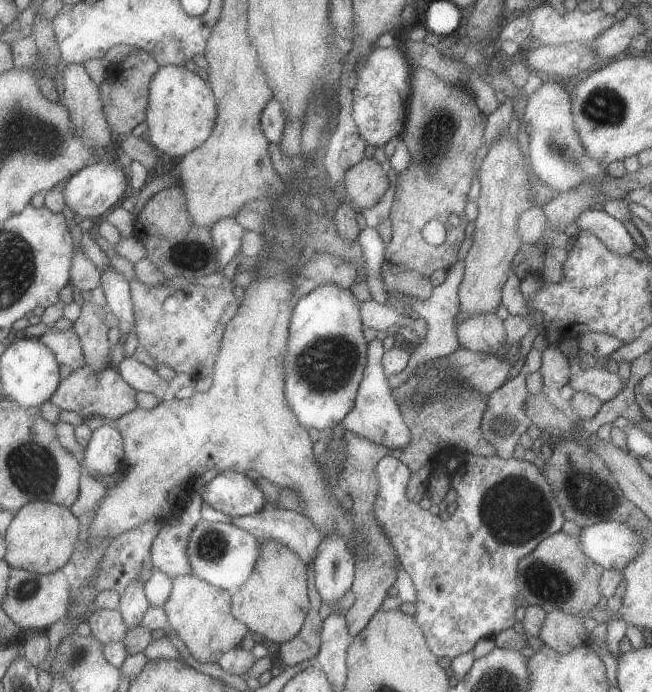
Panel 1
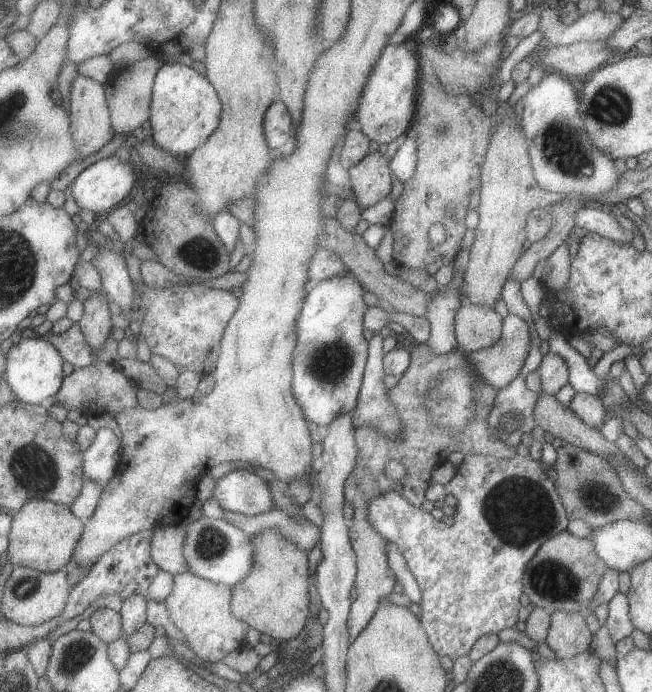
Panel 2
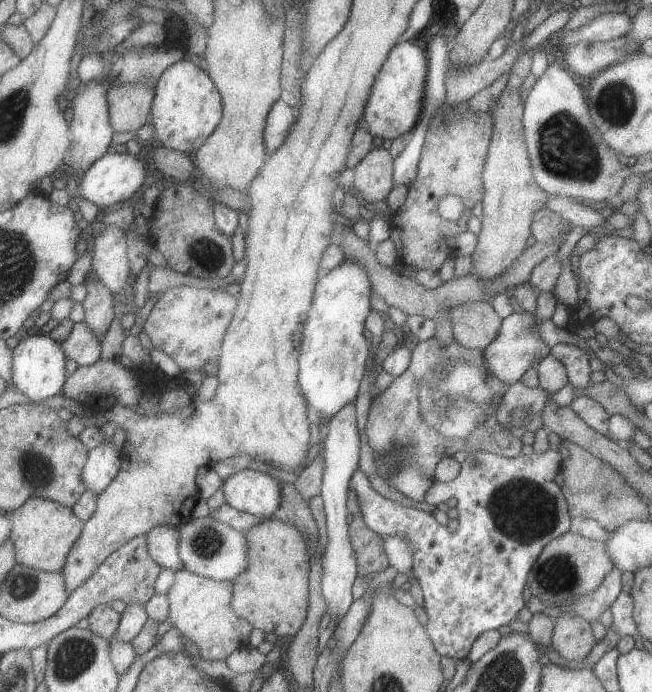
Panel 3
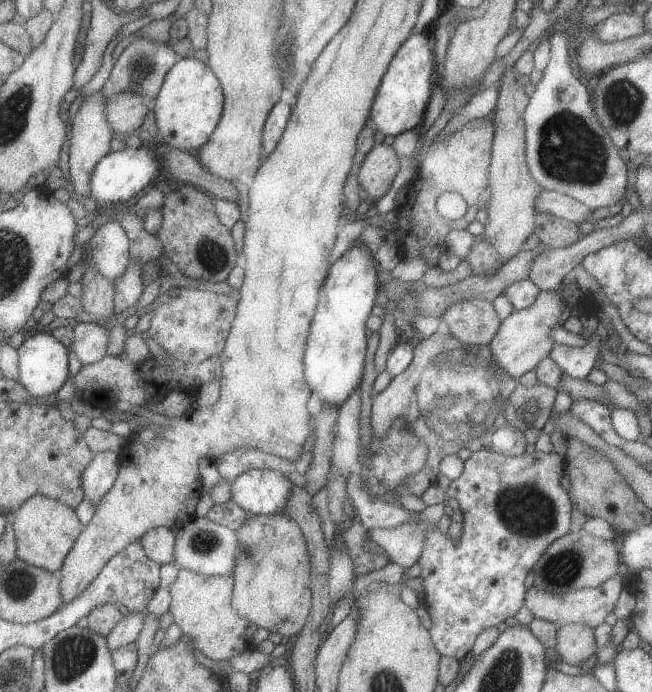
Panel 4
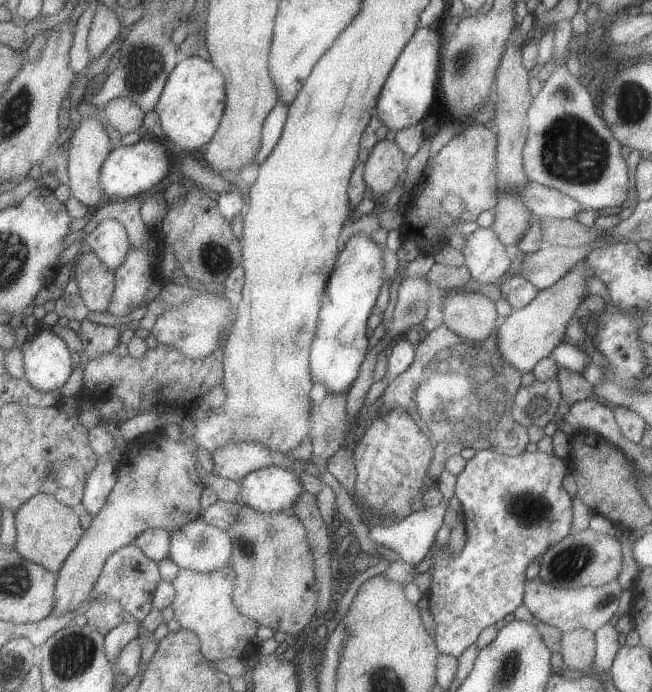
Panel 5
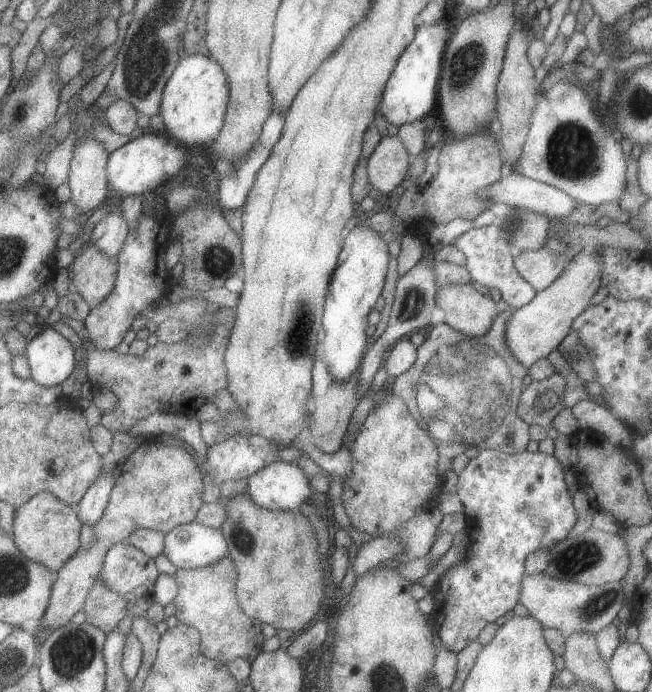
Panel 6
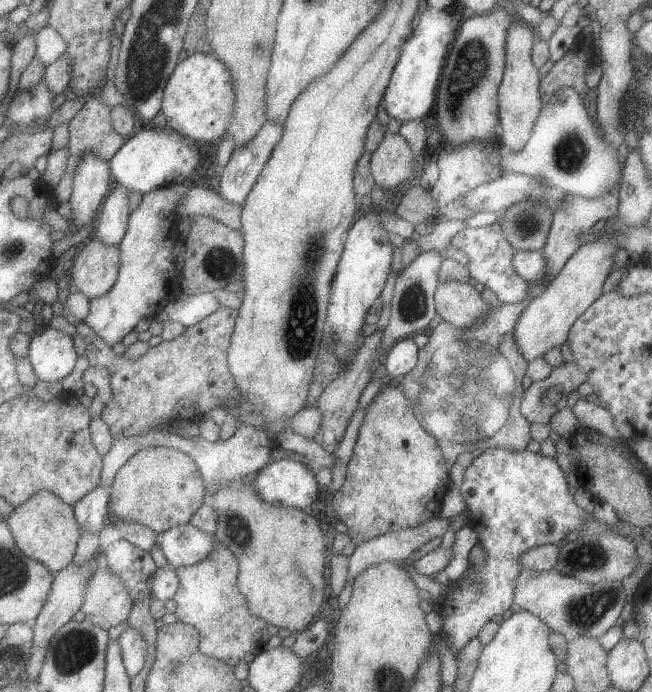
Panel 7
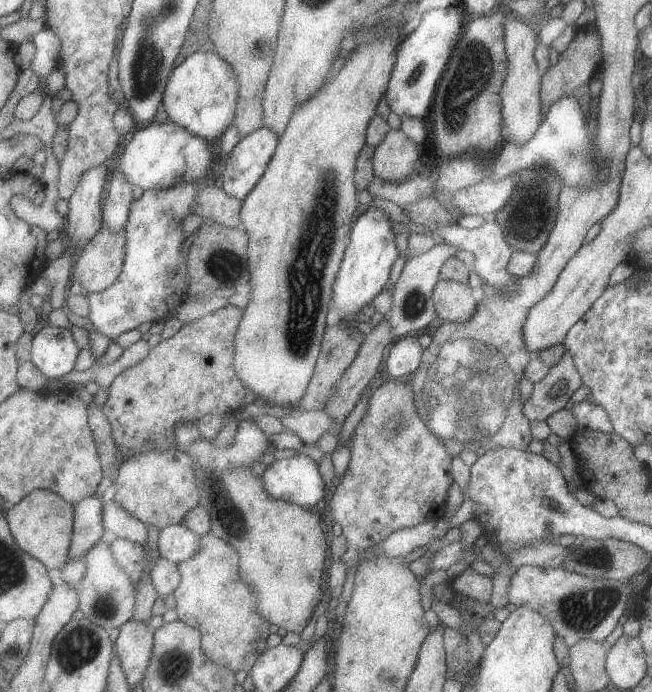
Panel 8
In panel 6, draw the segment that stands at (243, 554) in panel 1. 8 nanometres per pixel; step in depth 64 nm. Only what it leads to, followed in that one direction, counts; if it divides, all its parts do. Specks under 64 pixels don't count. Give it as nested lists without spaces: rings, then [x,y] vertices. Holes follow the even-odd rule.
[[[197,521],[177,526],[166,533],[164,550],[180,569],[204,567],[229,555],[225,535]]]

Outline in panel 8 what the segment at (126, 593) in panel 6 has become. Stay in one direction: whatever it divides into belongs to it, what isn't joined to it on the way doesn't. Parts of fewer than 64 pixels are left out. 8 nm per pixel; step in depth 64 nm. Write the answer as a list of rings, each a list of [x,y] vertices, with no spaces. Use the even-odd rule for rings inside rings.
[[[118,537],[112,544],[112,551],[118,563],[136,582],[136,590],[138,592],[138,582],[146,569],[144,546],[136,540]]]

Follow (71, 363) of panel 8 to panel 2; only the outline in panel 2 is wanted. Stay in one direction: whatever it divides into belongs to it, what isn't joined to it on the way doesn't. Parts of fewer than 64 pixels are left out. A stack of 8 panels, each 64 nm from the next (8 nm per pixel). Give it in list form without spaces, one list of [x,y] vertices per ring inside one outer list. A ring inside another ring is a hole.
[[[44,336],[24,338],[8,352],[8,367],[5,380],[19,401],[25,404],[48,404],[62,389],[66,381],[65,359],[56,346]]]

